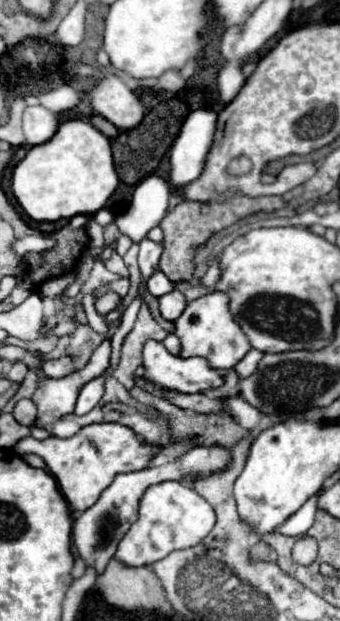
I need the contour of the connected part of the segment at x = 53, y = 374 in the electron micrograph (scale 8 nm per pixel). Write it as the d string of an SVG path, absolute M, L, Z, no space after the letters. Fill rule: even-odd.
M66 355L66 357L60 357L60 359L46 361L44 367L42 367L42 371L44 371L44 375L50 377L50 379L62 379L62 377L74 373L76 367L74 367L74 359Z

